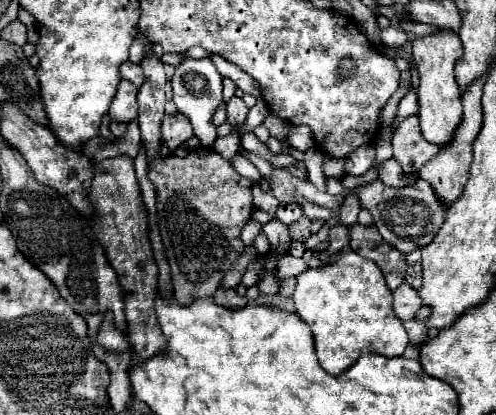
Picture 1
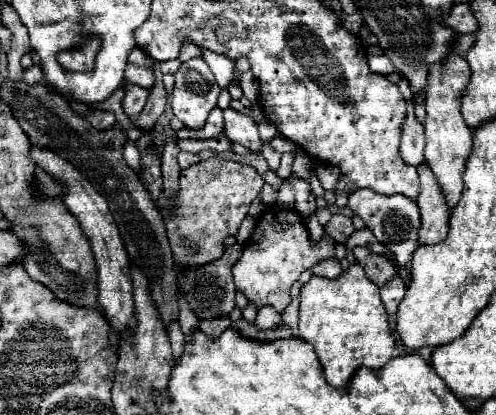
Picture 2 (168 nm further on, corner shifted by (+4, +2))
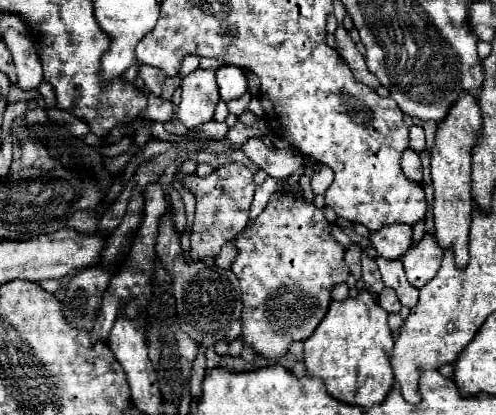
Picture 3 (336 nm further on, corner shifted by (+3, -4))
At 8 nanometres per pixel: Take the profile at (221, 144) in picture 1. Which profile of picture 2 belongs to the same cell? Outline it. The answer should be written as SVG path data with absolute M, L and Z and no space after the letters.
M230 107L224 109L224 135L232 143L240 143L254 153L258 153L262 147L262 139L258 135L256 121L244 113L230 109Z

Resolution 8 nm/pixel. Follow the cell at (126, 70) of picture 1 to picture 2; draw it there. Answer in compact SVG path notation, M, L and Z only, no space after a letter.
M128 63L124 75L126 75L128 83L134 83L134 85L140 85L140 87L146 87L146 89L152 89L152 85L154 85L154 73L148 67Z

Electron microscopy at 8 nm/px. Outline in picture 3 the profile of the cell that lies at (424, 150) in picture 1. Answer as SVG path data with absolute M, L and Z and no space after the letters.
M411 147L403 151L401 167L403 167L403 173L405 173L409 179L421 181L421 159L419 159L419 153L413 151Z

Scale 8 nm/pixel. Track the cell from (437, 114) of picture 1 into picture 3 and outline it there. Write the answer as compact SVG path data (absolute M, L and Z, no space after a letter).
M461 91L459 99L453 103L453 107L447 111L445 119L437 123L435 143L431 149L431 177L435 187L435 237L441 243L441 247L453 247L455 249L455 261L457 267L465 267L469 253L469 223L471 223L471 143L475 143L475 135L479 135L479 105L477 99L469 91Z

